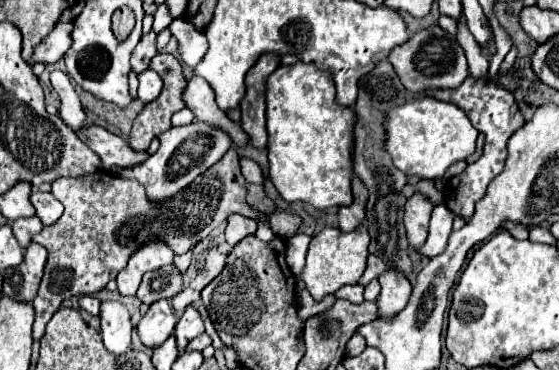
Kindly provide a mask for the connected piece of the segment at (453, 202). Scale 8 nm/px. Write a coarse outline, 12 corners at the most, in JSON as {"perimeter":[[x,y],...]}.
{"perimeter":[[468,77],[426,95],[458,105],[484,155],[446,181],[444,203],[472,217],[524,125],[512,93]]}

